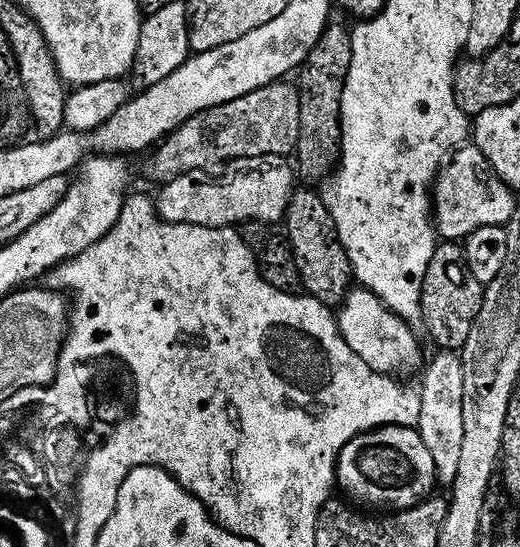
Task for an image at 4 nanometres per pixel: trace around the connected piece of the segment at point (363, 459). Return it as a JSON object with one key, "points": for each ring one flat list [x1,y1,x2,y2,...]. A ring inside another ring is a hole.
{"points":[[382,425,380,429,370,429,367,433,361,433,358,437,352,437,341,449,337,456,336,484,341,485,353,497,361,501,370,501,373,505,390,505,390,510,400,511,412,509,415,502,433,489,438,484,437,472,434,460,427,447,423,447,423,439,417,433,416,428,403,425]]}

